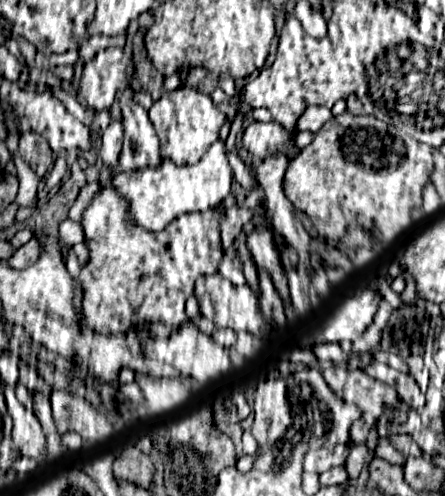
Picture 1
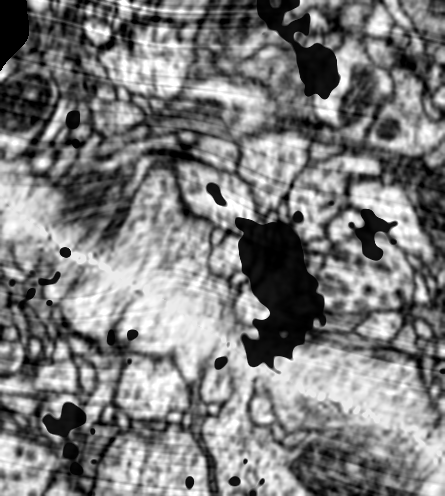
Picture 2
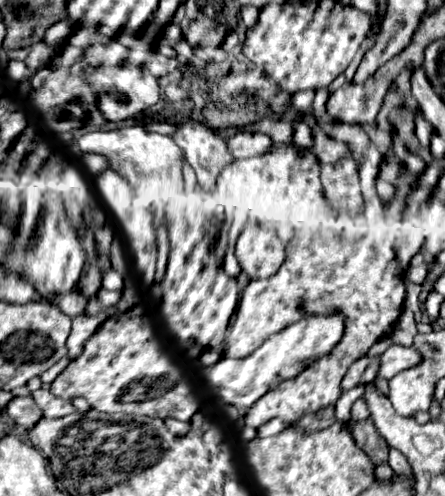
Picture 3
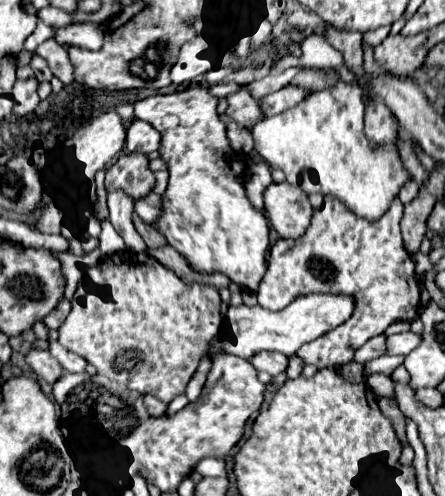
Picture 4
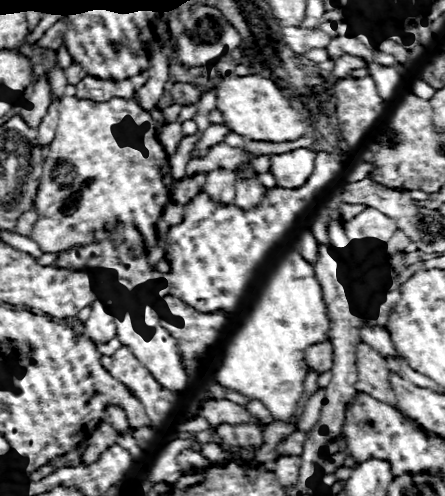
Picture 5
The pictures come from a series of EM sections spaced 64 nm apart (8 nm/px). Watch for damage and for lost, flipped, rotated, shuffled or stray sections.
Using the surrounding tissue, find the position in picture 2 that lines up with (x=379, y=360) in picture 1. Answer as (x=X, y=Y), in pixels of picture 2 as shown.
(x=417, y=171)

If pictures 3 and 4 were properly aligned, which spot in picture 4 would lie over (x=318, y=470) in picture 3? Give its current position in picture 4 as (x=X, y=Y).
(x=347, y=424)

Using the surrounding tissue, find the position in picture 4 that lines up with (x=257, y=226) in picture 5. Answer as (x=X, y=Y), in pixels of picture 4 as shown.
(x=177, y=177)

